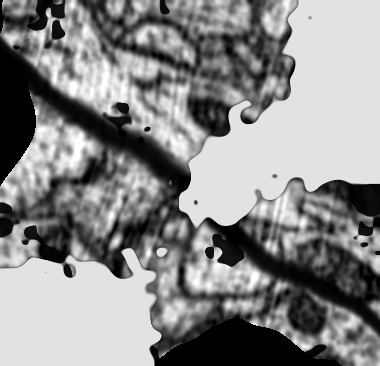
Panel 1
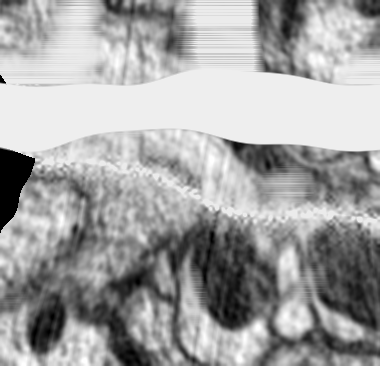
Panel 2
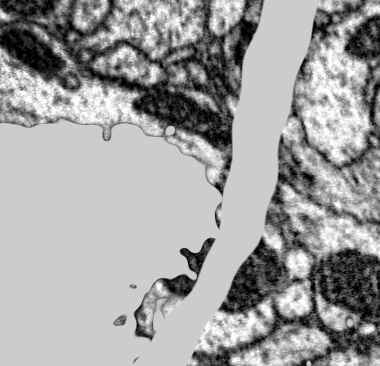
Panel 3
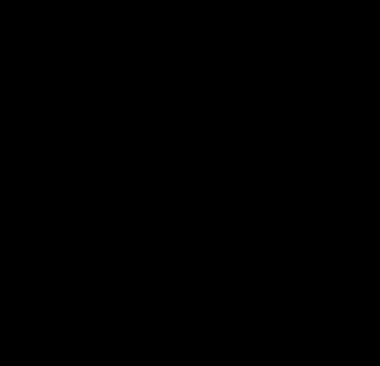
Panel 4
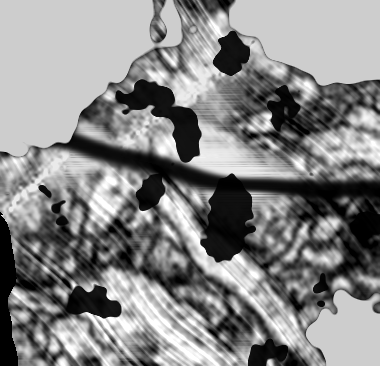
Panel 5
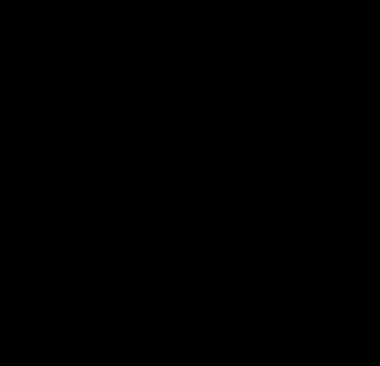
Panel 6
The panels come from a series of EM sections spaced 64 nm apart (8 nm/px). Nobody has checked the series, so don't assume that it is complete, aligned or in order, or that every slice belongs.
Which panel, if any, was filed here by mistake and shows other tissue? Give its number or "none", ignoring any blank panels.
5

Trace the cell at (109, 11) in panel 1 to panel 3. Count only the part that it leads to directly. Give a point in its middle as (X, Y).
(90, 10)

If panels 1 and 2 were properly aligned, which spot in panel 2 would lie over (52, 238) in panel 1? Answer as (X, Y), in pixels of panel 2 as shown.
(42, 327)

